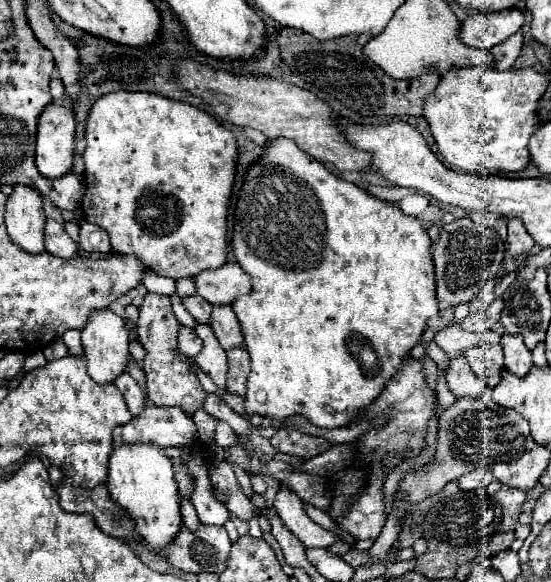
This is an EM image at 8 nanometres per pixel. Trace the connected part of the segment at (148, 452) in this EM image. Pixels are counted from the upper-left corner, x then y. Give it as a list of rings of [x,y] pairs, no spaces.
[[[149,444],[119,446],[109,458],[107,488],[111,498],[127,512],[135,524],[137,536],[149,550],[165,550],[181,530],[181,512],[177,484],[173,478],[173,464],[161,448]]]

